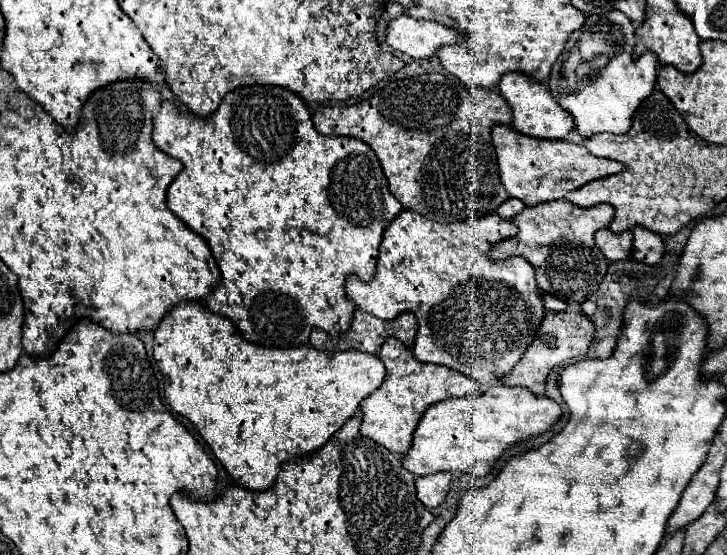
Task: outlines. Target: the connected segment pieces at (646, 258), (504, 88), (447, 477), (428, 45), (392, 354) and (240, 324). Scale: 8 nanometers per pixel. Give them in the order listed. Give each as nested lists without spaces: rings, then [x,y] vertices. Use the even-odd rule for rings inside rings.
[[[634,228],[634,248],[632,248],[632,258],[638,262],[644,262],[648,266],[660,264],[664,256],[664,242],[660,236],[654,232],[648,232],[646,228]]]
[[[510,72],[508,76],[502,76],[498,88],[508,106],[512,108],[512,126],[520,134],[540,140],[564,140],[564,136],[574,128],[572,120],[568,120],[568,114],[564,114],[556,100],[552,100],[546,84],[540,84],[528,76],[520,76],[520,72]]]
[[[438,472],[430,476],[416,478],[416,490],[418,490],[418,500],[428,508],[436,508],[446,500],[446,494],[452,484],[452,474],[448,472]]]
[[[408,14],[396,16],[388,22],[386,44],[410,58],[430,58],[440,46],[460,40],[460,32],[444,28],[444,24],[430,20],[416,20]]]
[[[388,338],[380,350],[380,360],[386,366],[386,380],[382,386],[372,392],[366,400],[362,400],[362,424],[360,434],[382,444],[394,454],[406,454],[412,446],[412,434],[422,418],[422,412],[446,398],[460,398],[460,396],[480,396],[482,388],[468,380],[468,376],[460,376],[450,368],[436,366],[436,364],[422,364],[412,356],[410,348],[404,348],[400,340]]]
[[[248,86],[248,88],[238,88],[236,92],[230,92],[230,96],[226,96],[220,102],[218,110],[206,120],[194,116],[192,112],[182,112],[176,104],[162,102],[160,112],[154,116],[152,142],[164,154],[178,158],[184,166],[182,172],[174,178],[174,182],[168,188],[170,210],[208,242],[220,266],[222,280],[206,298],[206,306],[210,312],[230,318],[244,340],[258,346],[266,346],[266,348],[296,348],[296,346],[308,344],[312,328],[320,328],[328,332],[330,336],[340,336],[350,330],[356,306],[346,298],[344,280],[350,274],[354,274],[362,282],[370,282],[374,278],[382,234],[390,226],[390,222],[402,212],[402,204],[390,194],[388,182],[378,164],[378,158],[368,144],[354,138],[328,138],[328,136],[318,134],[316,128],[312,126],[312,120],[304,102],[298,96],[292,96],[292,92],[284,88],[272,88],[272,86]]]

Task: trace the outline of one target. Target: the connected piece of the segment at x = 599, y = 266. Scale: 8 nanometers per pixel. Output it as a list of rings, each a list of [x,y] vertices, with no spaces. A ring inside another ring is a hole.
[[[560,198],[548,204],[540,204],[536,208],[526,208],[516,214],[512,222],[518,226],[518,234],[504,244],[496,244],[490,252],[490,258],[510,258],[522,256],[526,258],[534,270],[540,288],[556,298],[568,302],[584,302],[596,296],[598,286],[608,270],[608,260],[594,244],[594,234],[600,228],[608,228],[612,222],[614,208],[610,204],[598,204],[592,208],[576,208],[570,200]],[[564,260],[564,262],[558,262]],[[576,260],[576,262],[572,262]]]

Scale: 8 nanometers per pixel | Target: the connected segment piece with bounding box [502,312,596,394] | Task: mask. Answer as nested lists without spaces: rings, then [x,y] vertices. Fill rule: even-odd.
[[[548,312],[540,326],[540,338],[536,338],[528,346],[528,352],[522,356],[520,364],[508,376],[502,378],[502,384],[522,386],[536,394],[544,394],[544,386],[546,386],[546,378],[548,378],[550,370],[554,366],[558,366],[560,362],[566,362],[572,358],[584,358],[590,344],[594,342],[594,334],[596,334],[594,324],[582,312],[556,312],[556,314]]]

